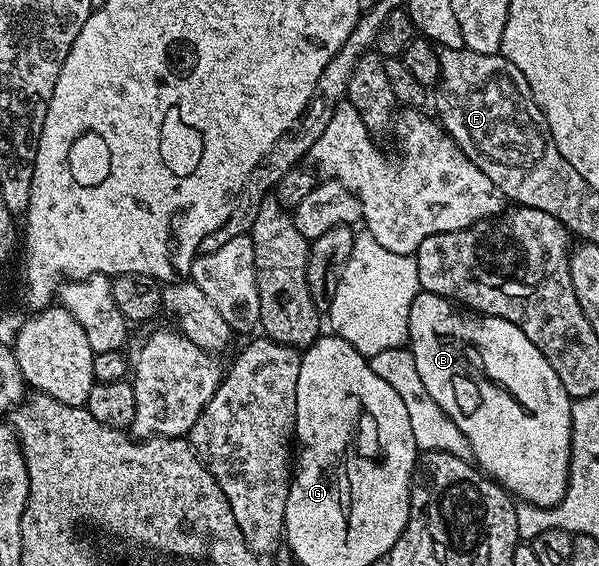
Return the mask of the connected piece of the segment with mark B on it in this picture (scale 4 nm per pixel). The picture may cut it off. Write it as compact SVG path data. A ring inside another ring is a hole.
M420 291L415 302L411 302L407 344L415 358L415 370L419 370L419 378L423 382L423 386L427 386L427 394L431 394L431 398L435 398L435 402L439 402L439 406L445 411L447 418L451 418L451 422L455 422L455 426L459 426L459 430L463 430L463 438L467 438L467 442L471 446L476 467L486 476L496 480L506 492L512 494L518 501L534 504L537 508L555 507L565 496L569 481L573 400L567 394L567 390L563 390L563 382L559 382L559 374L555 374L551 362L547 362L547 358L537 349L535 342L531 342L531 338L527 338L527 334L523 334L523 330L519 326L515 326L503 318L482 316L479 312L458 306L445 296L434 292Z

